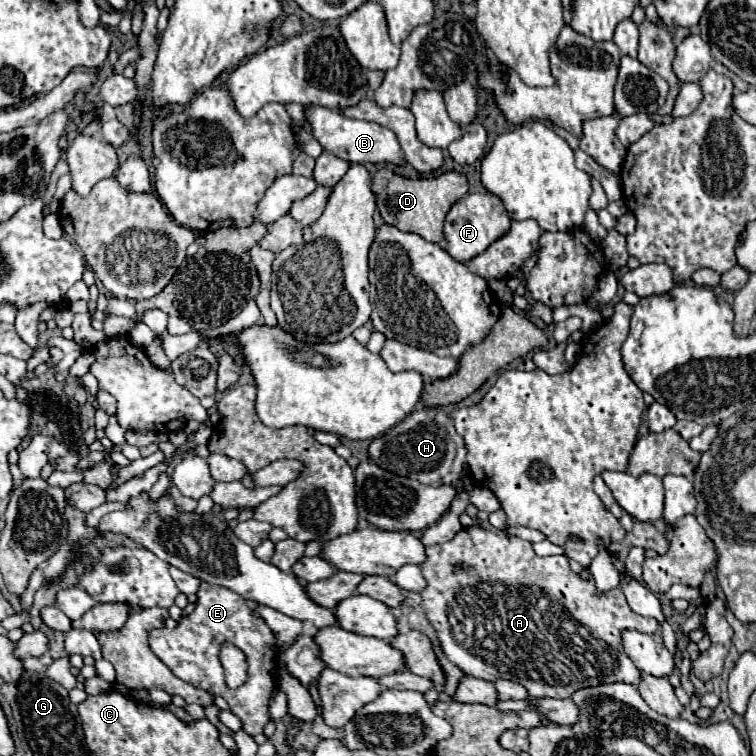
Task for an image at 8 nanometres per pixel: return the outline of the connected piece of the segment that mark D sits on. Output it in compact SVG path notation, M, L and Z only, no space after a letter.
M380 168L372 180L372 190L376 192L378 212L388 226L400 228L402 232L414 232L424 240L438 244L444 240L442 226L448 210L468 194L468 180L458 172L448 172L436 178L408 180L390 172L388 168Z

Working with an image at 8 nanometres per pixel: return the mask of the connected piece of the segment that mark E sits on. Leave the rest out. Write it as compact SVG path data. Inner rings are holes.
M202 582L200 590L198 590L198 602L196 602L196 608L194 608L192 614L180 618L178 626L174 630L158 628L158 630L150 632L150 650L184 682L190 682L196 688L206 688L212 694L220 694L228 702L230 712L240 718L242 730L250 736L262 734L262 730L268 722L268 696L272 692L272 656L276 656L272 653L277 652L272 651L275 647L272 630L268 628L268 624L262 618L258 618L254 614L256 608L258 608L258 604L254 600L244 600L240 594L236 594L228 588L220 588L220 586L212 586L208 582ZM222 644L236 644L236 648L240 648L244 652L246 662L248 662L248 680L236 690L230 690L224 682L224 670L222 670L222 664L220 664Z

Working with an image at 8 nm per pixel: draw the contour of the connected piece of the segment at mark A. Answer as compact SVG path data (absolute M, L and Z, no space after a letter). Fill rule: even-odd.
M470 526L470 528L462 528L452 540L444 542L444 544L434 544L426 548L426 556L428 560L422 564L422 574L428 580L428 586L420 592L422 596L422 604L426 610L428 620L432 622L432 626L436 628L440 646L444 650L444 654L468 676L476 676L488 682L496 682L496 680L512 680L520 686L524 686L530 694L530 698L570 698L572 692L578 692L580 688L588 688L588 686L596 686L596 684L614 684L614 682L624 682L624 684L632 684L638 686L640 684L640 670L632 664L632 660L626 656L624 646L622 646L622 632L628 628L636 628L638 632L644 634L654 634L658 628L658 622L654 618L644 618L638 616L630 610L624 594L620 592L620 588L614 588L602 596L594 596L594 582L588 580L580 580L580 576L576 572L572 572L568 558L564 555L557 556L536 556L534 550L528 550L528 542L516 536L500 536L492 530L484 530L478 526ZM456 562L466 562L472 572L470 574L454 574L454 564Z

